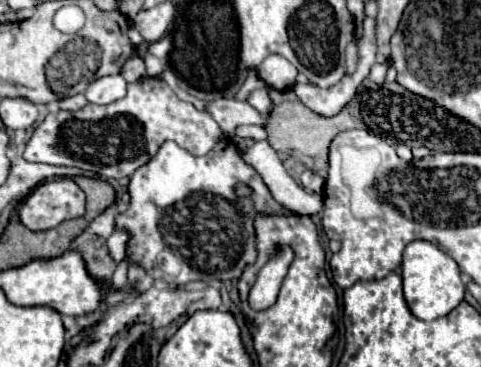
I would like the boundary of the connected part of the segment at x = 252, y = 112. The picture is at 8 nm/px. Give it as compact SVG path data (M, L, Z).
M226 96L208 103L208 113L228 137L234 137L238 125L266 125L266 115L258 113L250 103Z

